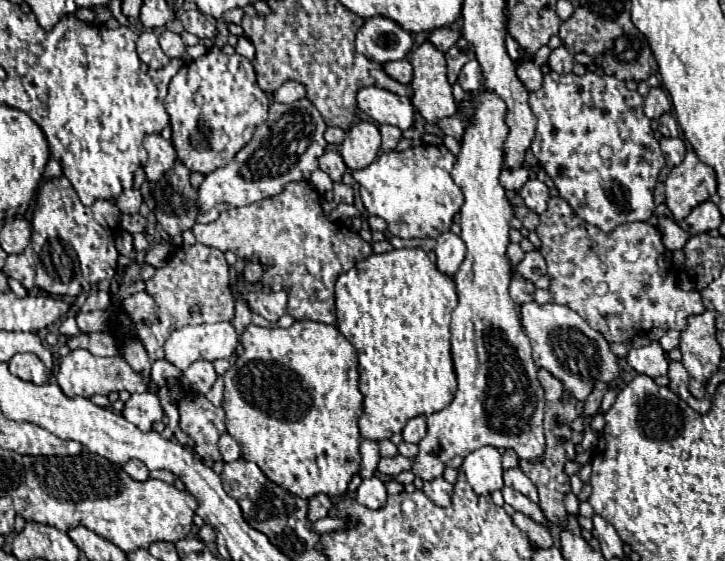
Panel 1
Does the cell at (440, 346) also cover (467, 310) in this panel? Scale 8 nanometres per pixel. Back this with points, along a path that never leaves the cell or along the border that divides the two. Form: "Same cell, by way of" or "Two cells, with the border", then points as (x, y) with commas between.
Two cells, with the border (426, 416), (447, 407), (452, 402), (452, 399), (454, 399), (457, 391), (450, 331), (451, 314), (458, 306), (458, 294), (453, 276)

